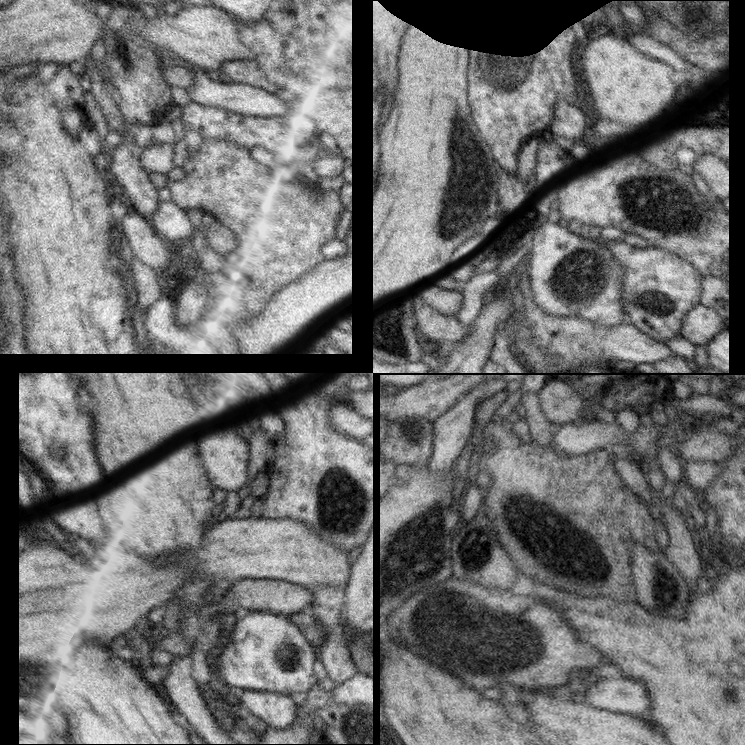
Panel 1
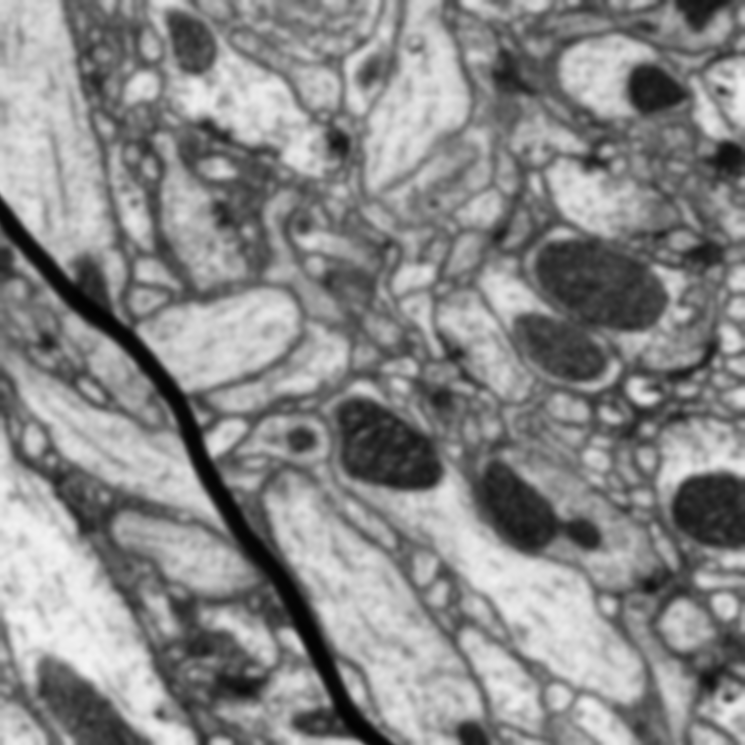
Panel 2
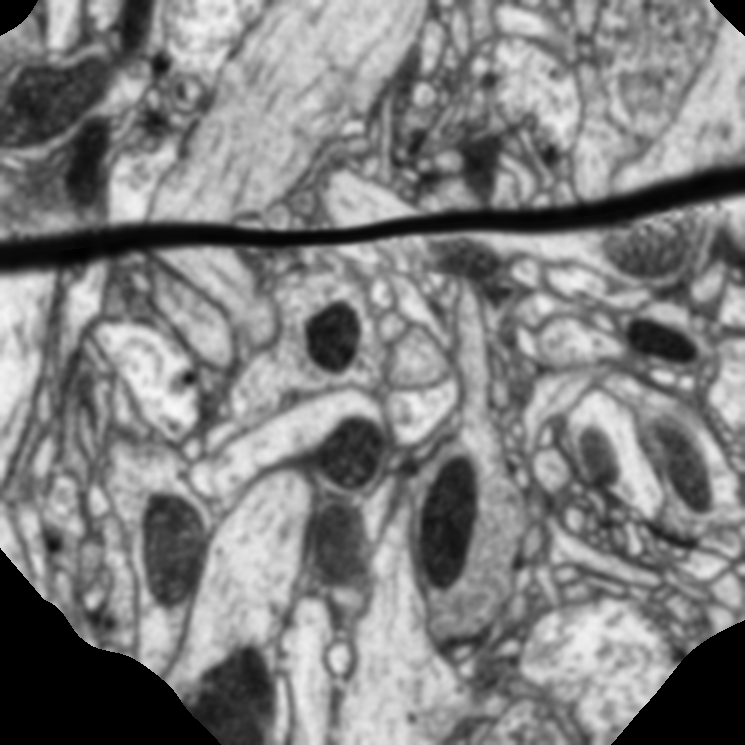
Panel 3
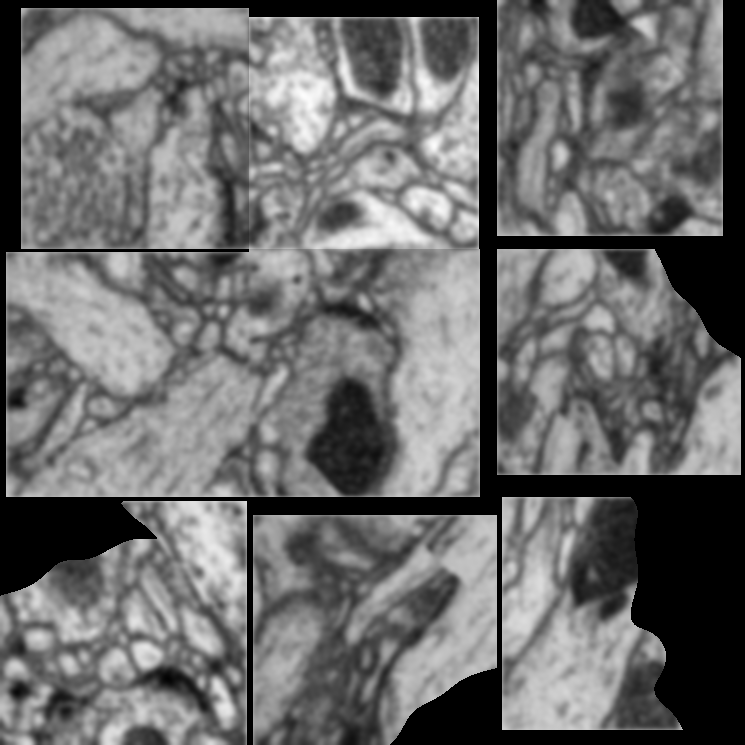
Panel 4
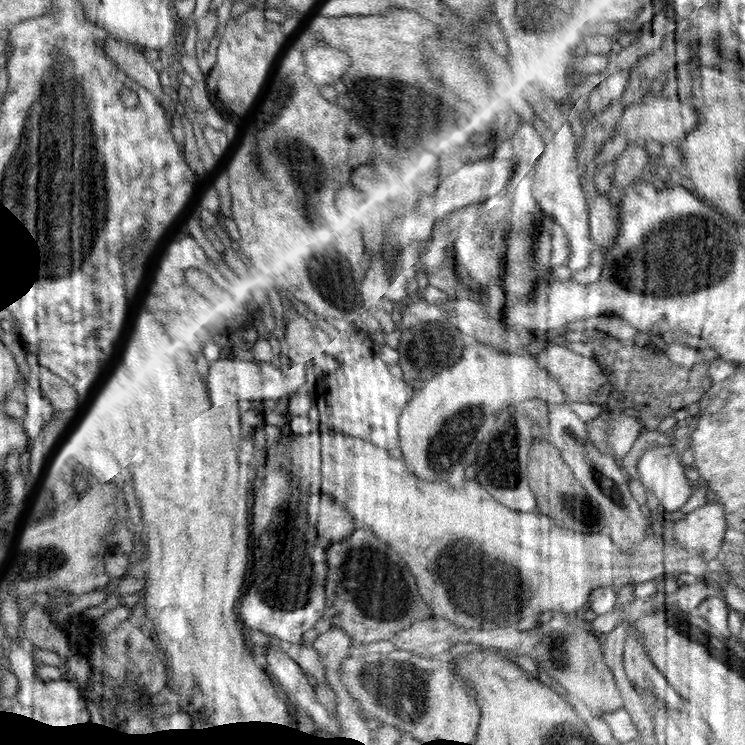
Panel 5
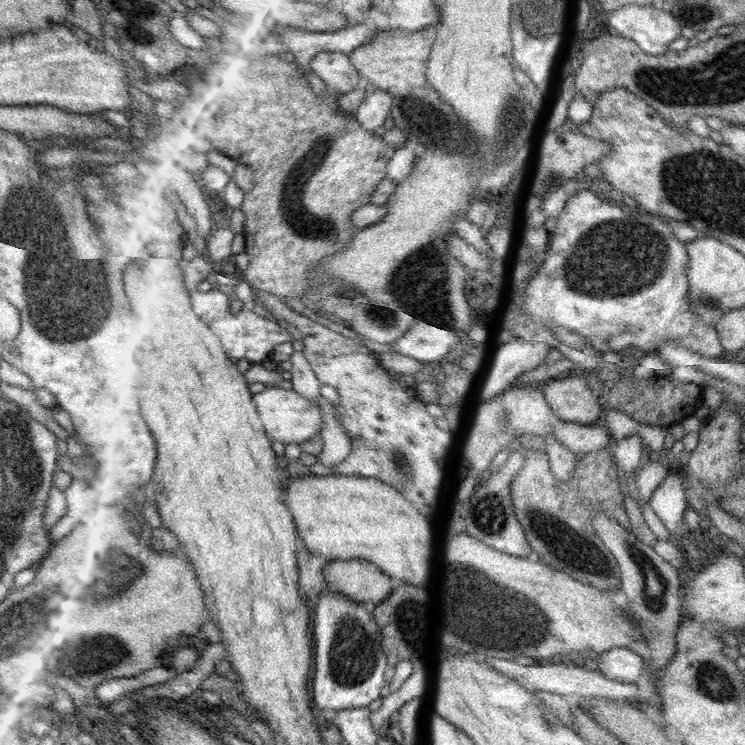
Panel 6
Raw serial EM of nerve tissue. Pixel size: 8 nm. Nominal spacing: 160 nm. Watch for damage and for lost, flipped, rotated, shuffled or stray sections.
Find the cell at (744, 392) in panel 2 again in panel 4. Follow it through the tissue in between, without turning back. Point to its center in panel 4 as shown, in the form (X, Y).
(201, 633)

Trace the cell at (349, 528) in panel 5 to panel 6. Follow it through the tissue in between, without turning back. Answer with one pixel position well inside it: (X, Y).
(355, 579)

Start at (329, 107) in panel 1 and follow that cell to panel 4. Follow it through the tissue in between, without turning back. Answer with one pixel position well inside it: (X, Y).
(137, 125)

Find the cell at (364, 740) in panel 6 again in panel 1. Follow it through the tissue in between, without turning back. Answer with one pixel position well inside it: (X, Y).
(276, 710)

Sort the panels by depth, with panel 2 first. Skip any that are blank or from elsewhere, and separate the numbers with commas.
2, 4, 3, 1, 6, 5

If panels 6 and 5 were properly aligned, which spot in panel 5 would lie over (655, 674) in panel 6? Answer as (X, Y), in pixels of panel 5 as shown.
(618, 608)

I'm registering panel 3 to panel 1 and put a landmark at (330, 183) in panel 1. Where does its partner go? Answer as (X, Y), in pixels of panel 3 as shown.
(537, 200)

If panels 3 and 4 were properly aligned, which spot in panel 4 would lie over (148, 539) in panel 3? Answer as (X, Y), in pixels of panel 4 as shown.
(669, 725)

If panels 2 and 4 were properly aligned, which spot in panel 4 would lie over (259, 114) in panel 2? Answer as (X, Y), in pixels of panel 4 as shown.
(193, 186)

